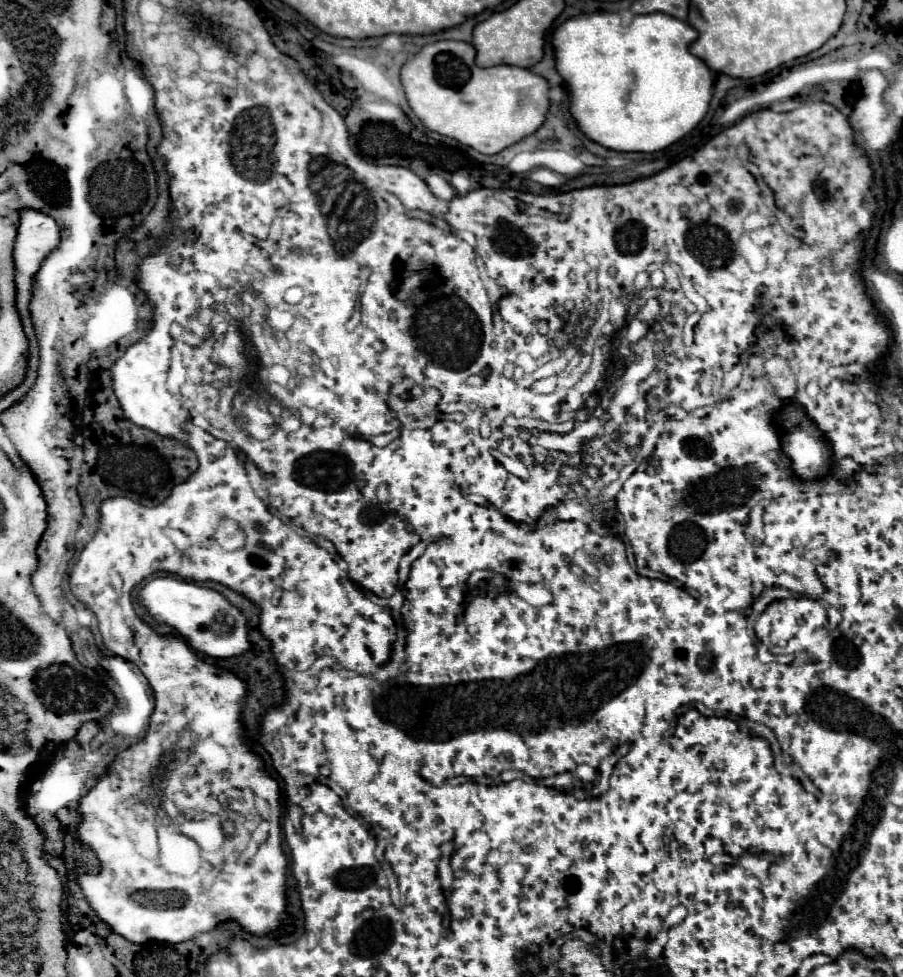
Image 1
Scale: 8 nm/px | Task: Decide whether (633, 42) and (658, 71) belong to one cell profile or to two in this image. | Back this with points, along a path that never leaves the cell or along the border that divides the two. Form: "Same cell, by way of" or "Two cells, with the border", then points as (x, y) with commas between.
Same cell, by way of (647, 55)

